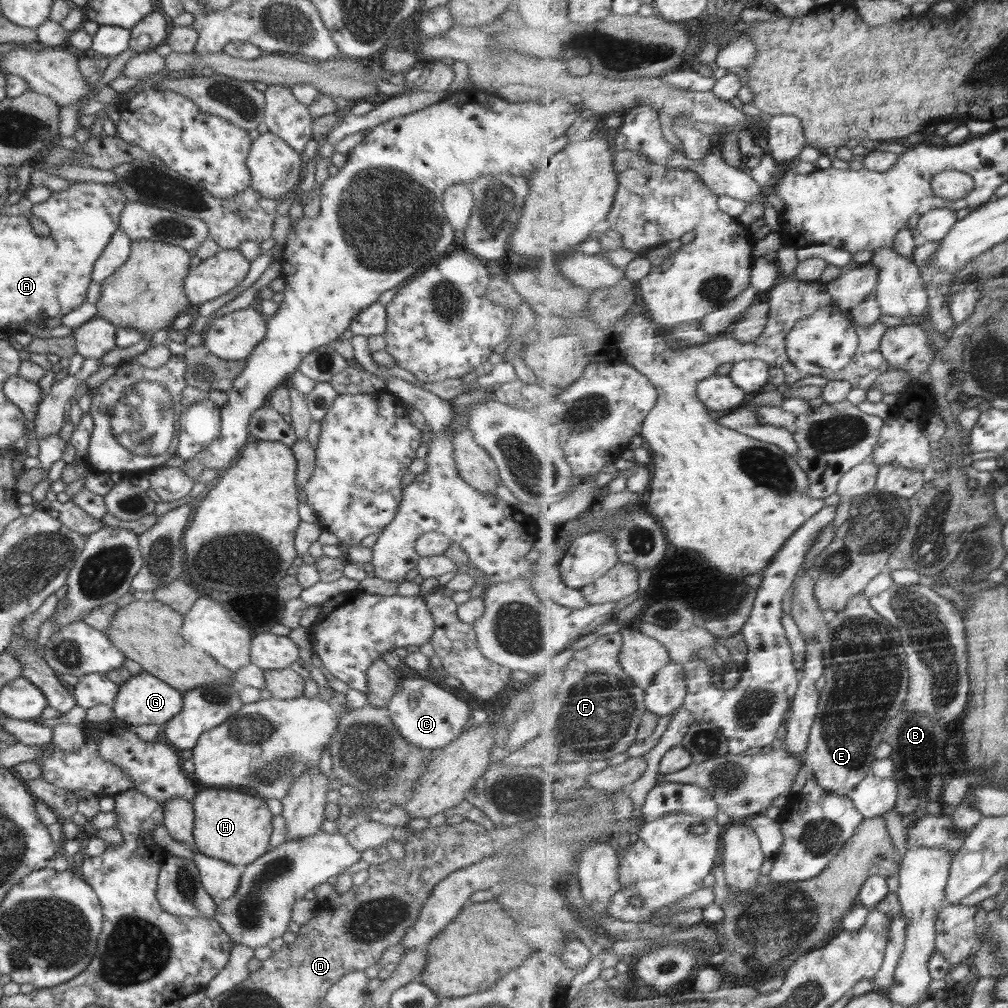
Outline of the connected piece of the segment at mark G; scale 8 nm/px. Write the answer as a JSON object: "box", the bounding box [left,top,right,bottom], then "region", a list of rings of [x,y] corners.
{"box":[113,670,183,725],"region":[[[143,670],[119,685],[113,713],[126,725],[165,724],[180,712],[182,705],[183,696],[179,690]]]}

